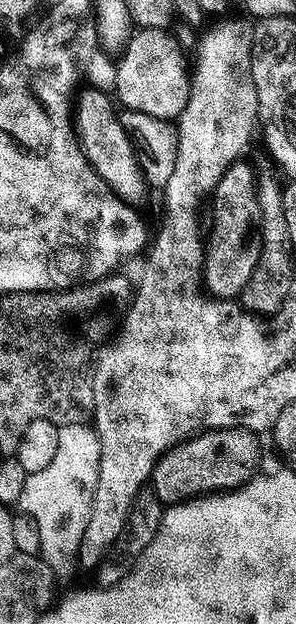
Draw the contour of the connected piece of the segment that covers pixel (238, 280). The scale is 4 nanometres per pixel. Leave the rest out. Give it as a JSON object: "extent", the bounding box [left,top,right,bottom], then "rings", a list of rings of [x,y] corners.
{"extent":[203,160,263,300],"rings":[[[238,160],[232,163],[213,191],[215,227],[211,230],[211,239],[208,237],[205,242],[203,280],[206,293],[220,300],[238,299],[259,266],[263,213],[259,207],[257,174],[244,162]]]}

